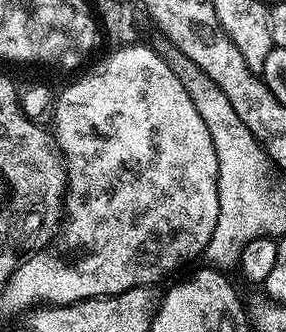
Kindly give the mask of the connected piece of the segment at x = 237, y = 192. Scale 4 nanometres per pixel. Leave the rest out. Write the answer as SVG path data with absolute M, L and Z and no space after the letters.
M158 35L152 41L152 48L166 60L168 67L176 71L176 79L184 83L184 91L196 103L196 111L200 111L200 119L204 119L204 127L212 135L212 147L216 147L218 160L218 198L220 199L220 215L216 219L216 231L212 231L212 239L208 243L204 257L211 266L223 271L230 271L237 266L238 256L252 239L258 237L258 229L262 229L262 189L268 184L268 178L262 174L262 163L266 161L261 145L242 125L242 120L232 111L232 103L224 91L208 77L188 55L181 53L165 35Z

